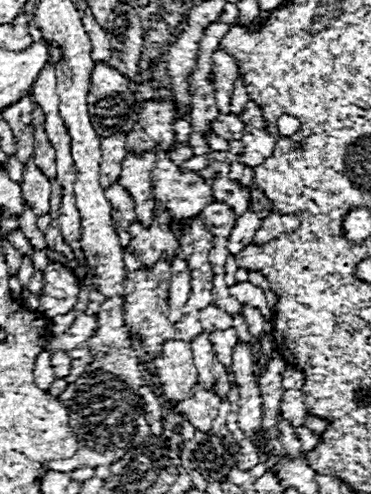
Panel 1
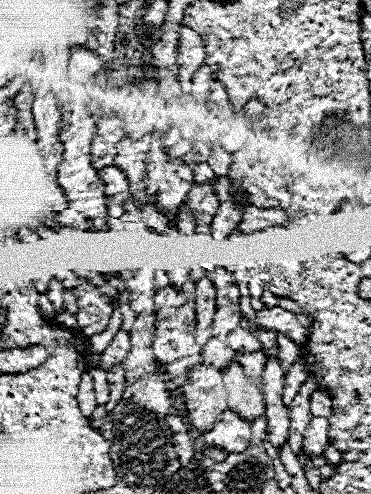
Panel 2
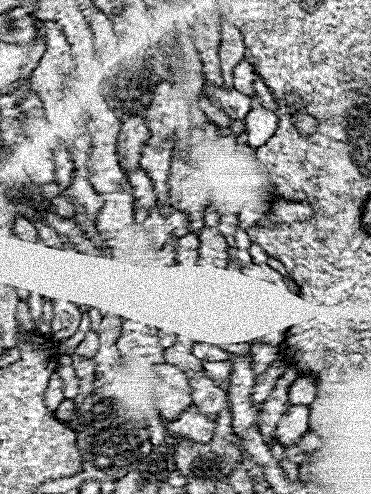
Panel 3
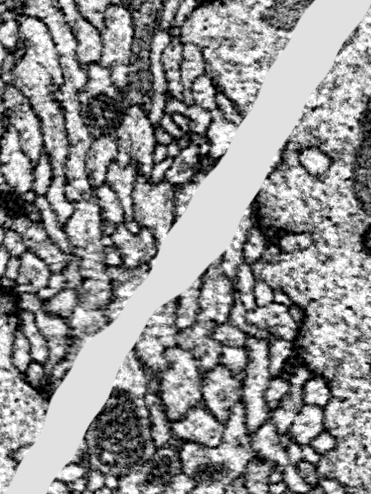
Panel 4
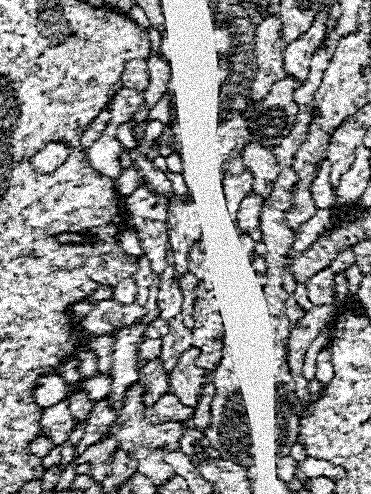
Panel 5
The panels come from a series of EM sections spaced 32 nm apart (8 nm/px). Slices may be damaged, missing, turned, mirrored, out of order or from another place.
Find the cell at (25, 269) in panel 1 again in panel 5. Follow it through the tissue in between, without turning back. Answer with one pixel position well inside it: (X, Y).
(353, 274)

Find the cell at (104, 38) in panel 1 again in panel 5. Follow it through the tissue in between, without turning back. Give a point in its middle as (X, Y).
(296, 62)

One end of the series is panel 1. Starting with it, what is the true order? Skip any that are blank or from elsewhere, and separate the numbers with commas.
1, 2, 3, 4, 5

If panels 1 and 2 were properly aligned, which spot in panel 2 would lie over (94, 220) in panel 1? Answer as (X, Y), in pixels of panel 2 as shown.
(81, 195)

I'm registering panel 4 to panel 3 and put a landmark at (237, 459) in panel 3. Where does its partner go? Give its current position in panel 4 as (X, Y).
(250, 460)

